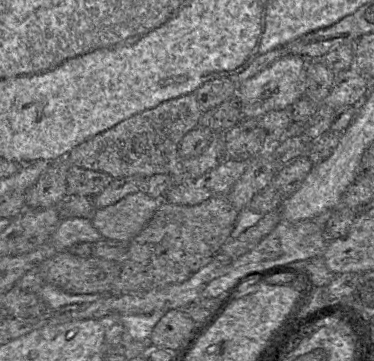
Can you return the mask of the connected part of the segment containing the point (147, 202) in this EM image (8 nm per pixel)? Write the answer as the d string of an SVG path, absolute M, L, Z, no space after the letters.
M139 191L113 205L96 209L90 220L103 239L129 243L151 220L160 200Z

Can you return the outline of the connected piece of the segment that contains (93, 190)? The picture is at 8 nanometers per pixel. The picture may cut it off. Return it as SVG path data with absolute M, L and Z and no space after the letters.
M70 166L67 172L67 194L96 196L102 192L114 179L98 171Z

